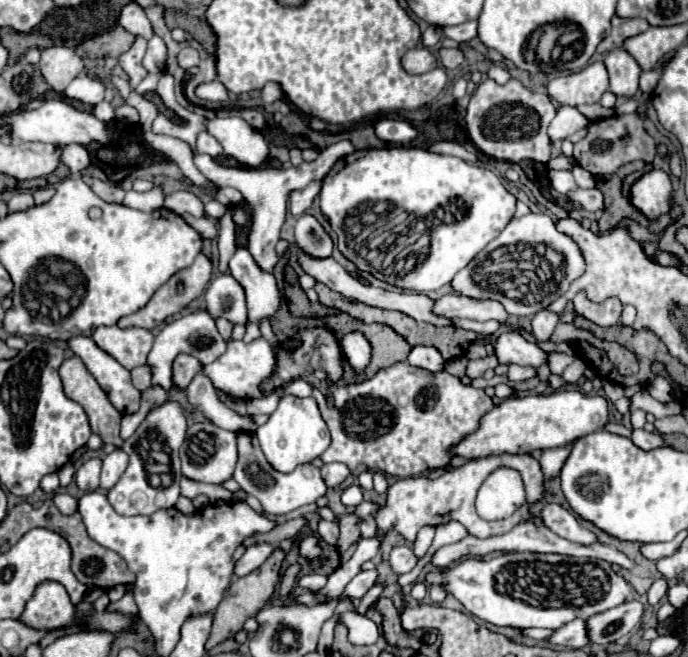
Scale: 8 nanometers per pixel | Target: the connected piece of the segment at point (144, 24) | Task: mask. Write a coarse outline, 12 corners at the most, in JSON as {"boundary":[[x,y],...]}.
{"boundary":[[128,2],[118,18],[134,36],[150,38],[152,26],[140,4]]}

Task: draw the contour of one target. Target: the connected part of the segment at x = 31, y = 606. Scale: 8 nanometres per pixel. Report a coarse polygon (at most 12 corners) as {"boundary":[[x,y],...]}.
{"boundary":[[42,582],[20,622],[38,630],[74,624],[74,606],[58,582]]}

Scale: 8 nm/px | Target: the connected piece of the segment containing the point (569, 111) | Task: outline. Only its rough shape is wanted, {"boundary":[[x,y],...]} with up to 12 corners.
{"boundary":[[560,106],[548,128],[552,142],[588,128],[574,106]]}

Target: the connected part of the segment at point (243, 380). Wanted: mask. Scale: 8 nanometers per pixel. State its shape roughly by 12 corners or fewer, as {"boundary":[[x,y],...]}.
{"boundary":[[266,338],[230,340],[226,354],[206,364],[216,388],[252,400],[274,374]]}

